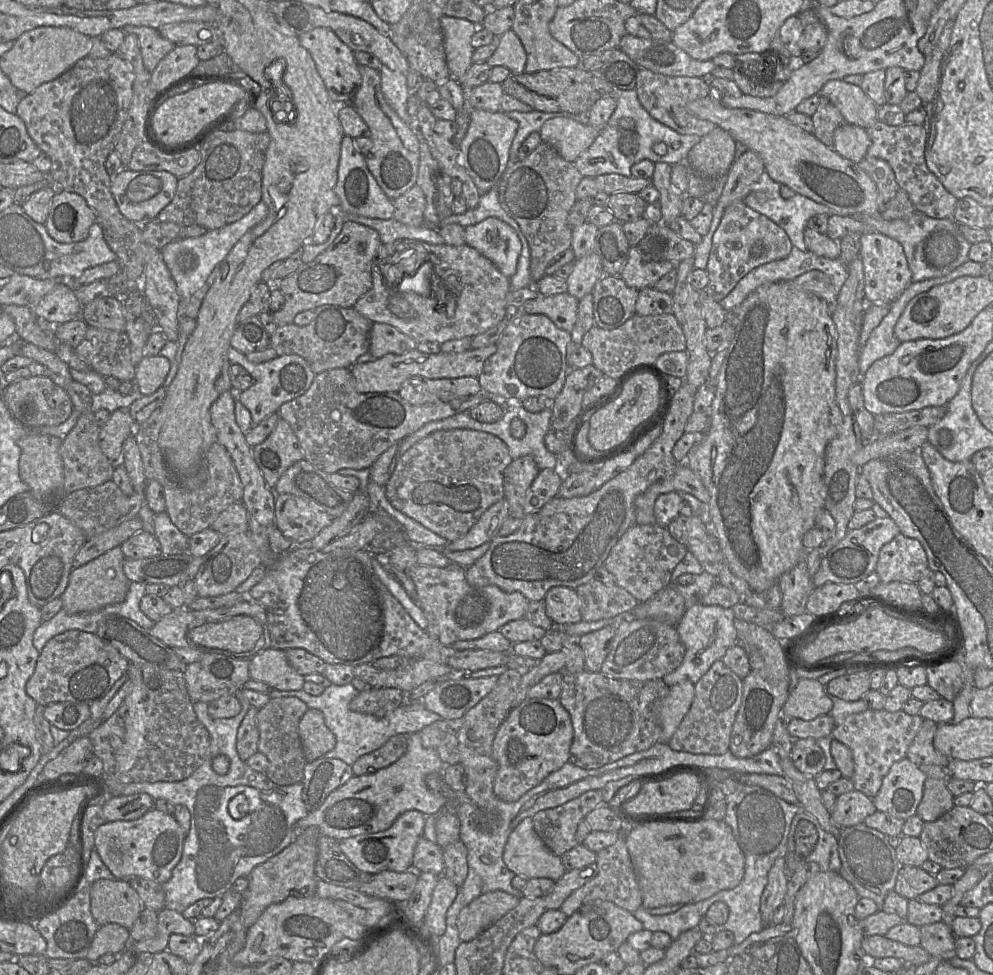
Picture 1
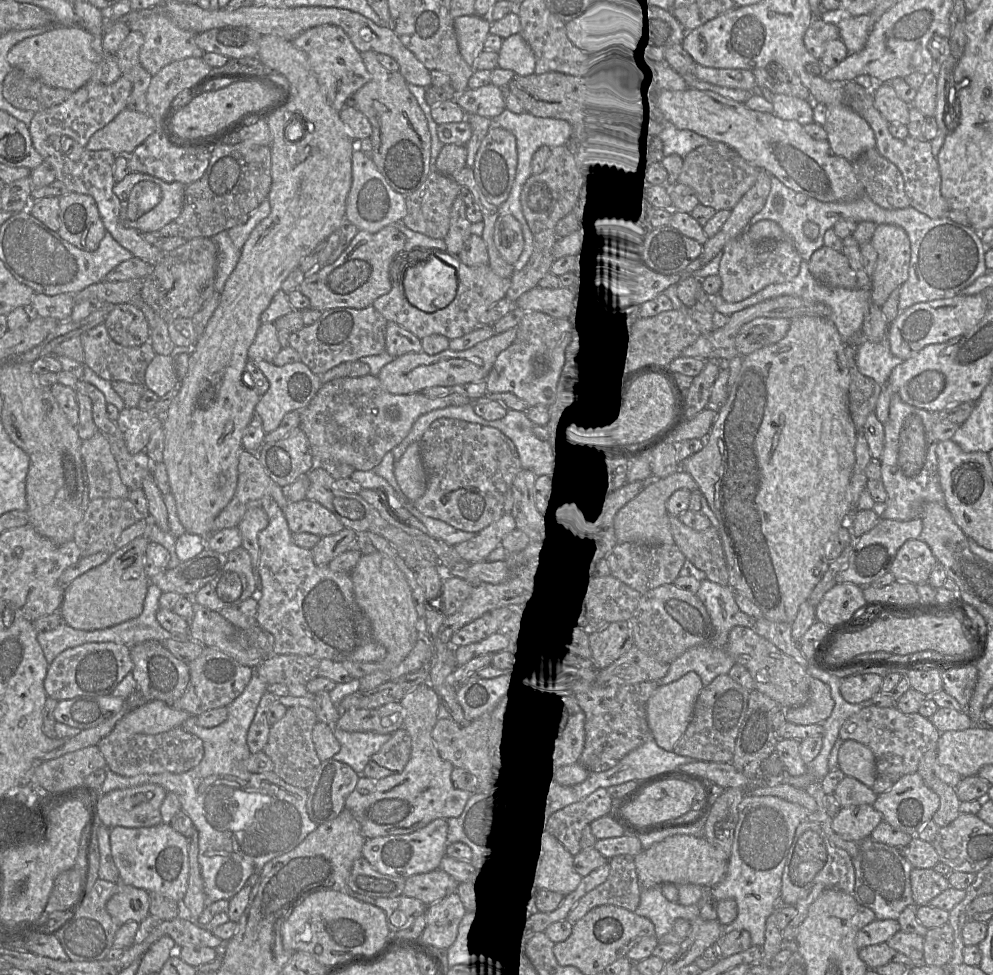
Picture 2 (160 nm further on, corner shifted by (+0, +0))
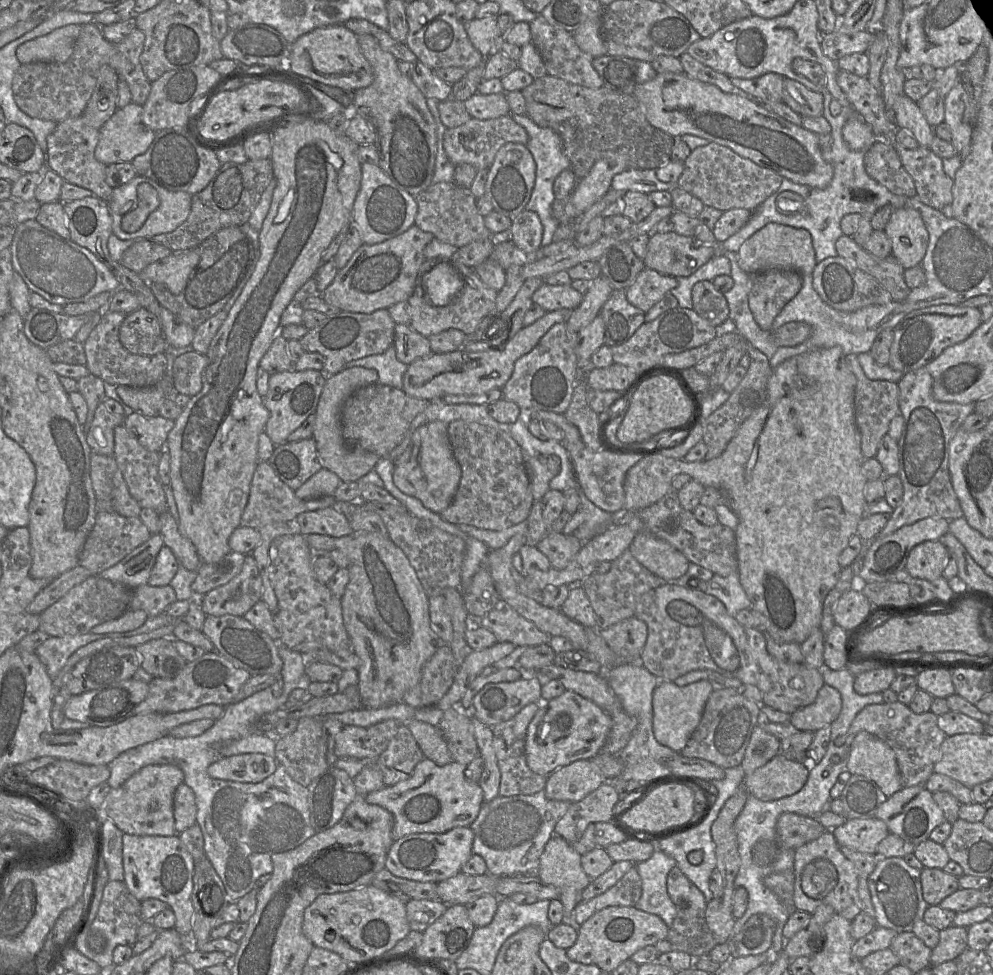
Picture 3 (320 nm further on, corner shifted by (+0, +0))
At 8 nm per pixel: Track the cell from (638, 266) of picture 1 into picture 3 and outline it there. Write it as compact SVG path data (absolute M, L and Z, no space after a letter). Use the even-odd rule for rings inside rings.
M645 267L625 294L630 304L646 313L677 285L676 277Z

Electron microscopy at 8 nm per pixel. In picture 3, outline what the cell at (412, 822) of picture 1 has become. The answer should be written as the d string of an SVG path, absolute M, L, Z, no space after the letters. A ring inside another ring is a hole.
M455 827L444 833L409 834L393 842L386 857L385 868L396 877L419 882L438 883L461 872L462 866L473 854L473 840L474 833L470 827Z

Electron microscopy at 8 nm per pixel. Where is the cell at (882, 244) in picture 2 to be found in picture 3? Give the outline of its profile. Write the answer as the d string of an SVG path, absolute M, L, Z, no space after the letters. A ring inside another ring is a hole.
M895 209L884 228L892 244L892 256L905 270L921 265L925 256L929 233L916 209Z

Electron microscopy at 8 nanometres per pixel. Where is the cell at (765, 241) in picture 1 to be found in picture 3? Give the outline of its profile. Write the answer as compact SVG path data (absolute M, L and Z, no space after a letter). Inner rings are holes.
M771 269L751 277L750 310L756 323L770 331L776 316L800 291L802 275L794 270Z

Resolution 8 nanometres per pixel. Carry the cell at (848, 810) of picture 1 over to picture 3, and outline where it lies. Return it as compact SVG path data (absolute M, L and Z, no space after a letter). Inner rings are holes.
M876 817L848 818L843 825L827 830L832 831L839 846L874 855L878 844L890 833L886 823Z

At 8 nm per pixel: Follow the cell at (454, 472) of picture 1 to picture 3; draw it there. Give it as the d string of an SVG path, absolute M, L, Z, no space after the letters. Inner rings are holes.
M464 420L448 424L448 437L462 476L452 503L440 515L454 524L495 531L526 521L534 499L518 443L500 429Z

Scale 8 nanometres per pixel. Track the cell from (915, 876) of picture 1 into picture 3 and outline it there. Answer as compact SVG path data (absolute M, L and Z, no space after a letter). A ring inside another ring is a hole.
M924 867L920 871L920 880L923 898L928 905L939 905L944 898L960 888L958 877L940 868Z

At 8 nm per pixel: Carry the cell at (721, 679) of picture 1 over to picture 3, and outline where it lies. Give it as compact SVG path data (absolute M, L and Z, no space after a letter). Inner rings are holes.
M735 688L713 690L699 725L680 753L687 758L707 760L723 769L736 767L742 763L753 729L761 721L759 703L744 697Z

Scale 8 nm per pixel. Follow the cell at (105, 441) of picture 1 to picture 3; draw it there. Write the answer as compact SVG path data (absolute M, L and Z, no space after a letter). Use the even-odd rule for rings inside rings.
M137 412L125 416L124 426L147 450L161 452L165 449L168 433L174 427L175 421L160 415L144 416Z

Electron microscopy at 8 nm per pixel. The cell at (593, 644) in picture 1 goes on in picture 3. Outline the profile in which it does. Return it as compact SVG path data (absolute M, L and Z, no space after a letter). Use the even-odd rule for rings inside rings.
M633 616L599 630L599 634L621 659L639 662L647 641L648 629L645 622Z

